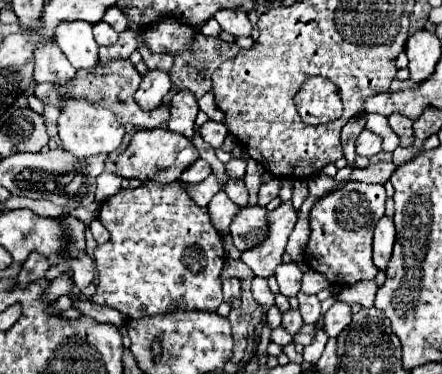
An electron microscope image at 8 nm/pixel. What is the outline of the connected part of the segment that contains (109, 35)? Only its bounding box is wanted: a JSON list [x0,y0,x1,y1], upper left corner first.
[93,22,119,46]

